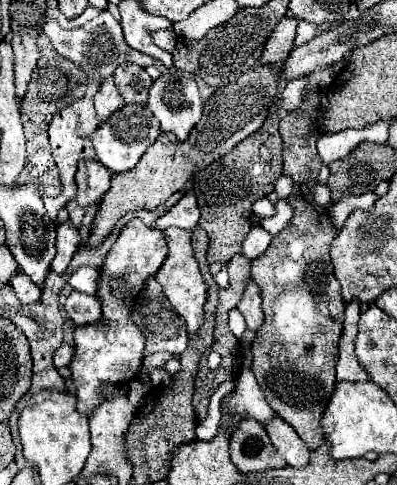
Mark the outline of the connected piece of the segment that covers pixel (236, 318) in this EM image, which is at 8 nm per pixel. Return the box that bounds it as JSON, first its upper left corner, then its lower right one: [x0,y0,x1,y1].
[228,309,246,339]

